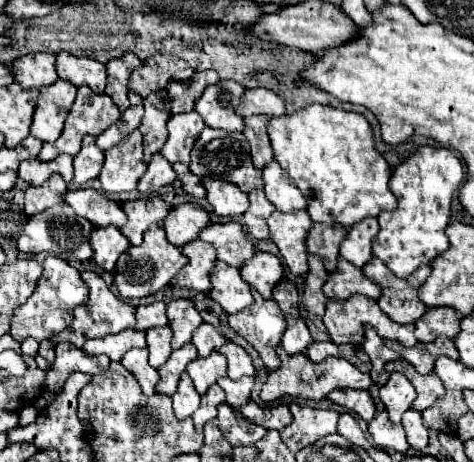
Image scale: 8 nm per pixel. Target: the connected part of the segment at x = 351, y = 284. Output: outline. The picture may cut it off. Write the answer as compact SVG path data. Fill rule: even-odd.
M338 256L338 266L334 272L328 274L328 280L322 290L328 298L346 298L352 294L366 294L368 298L378 300L378 296L382 294L378 284L368 280L362 274L362 270L346 262L342 256Z

